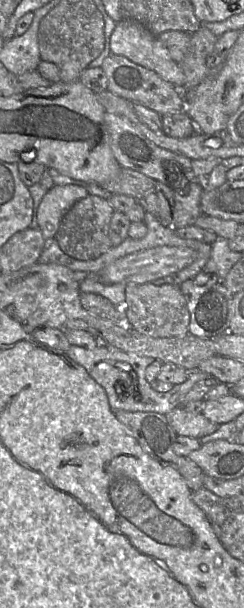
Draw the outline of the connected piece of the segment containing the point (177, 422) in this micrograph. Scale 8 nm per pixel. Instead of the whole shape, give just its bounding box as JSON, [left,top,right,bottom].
[165,406,219,439]

